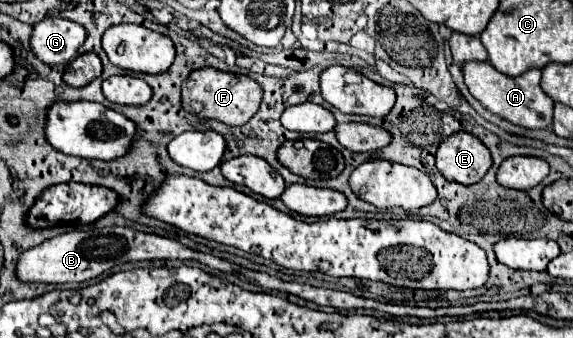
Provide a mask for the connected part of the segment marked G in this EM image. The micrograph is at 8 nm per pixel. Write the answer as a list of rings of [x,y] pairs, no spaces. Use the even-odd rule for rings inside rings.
[[[42,19],[32,27],[30,49],[42,63],[70,63],[86,39],[86,29],[66,19]]]

